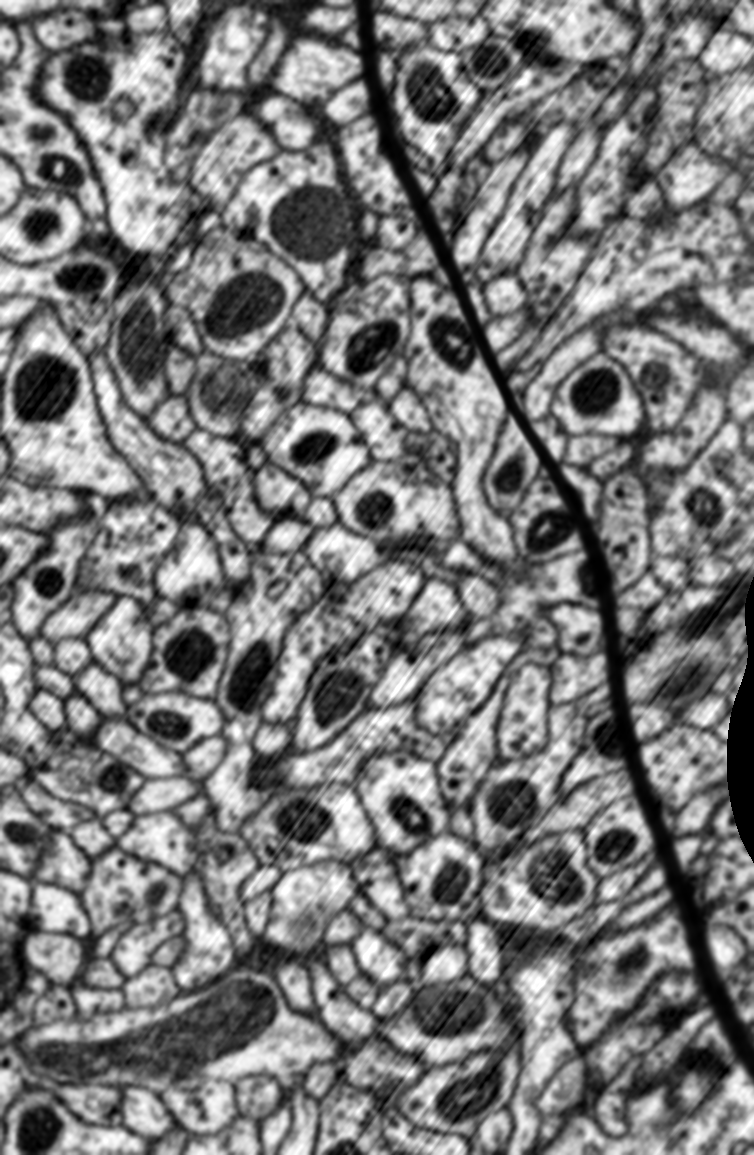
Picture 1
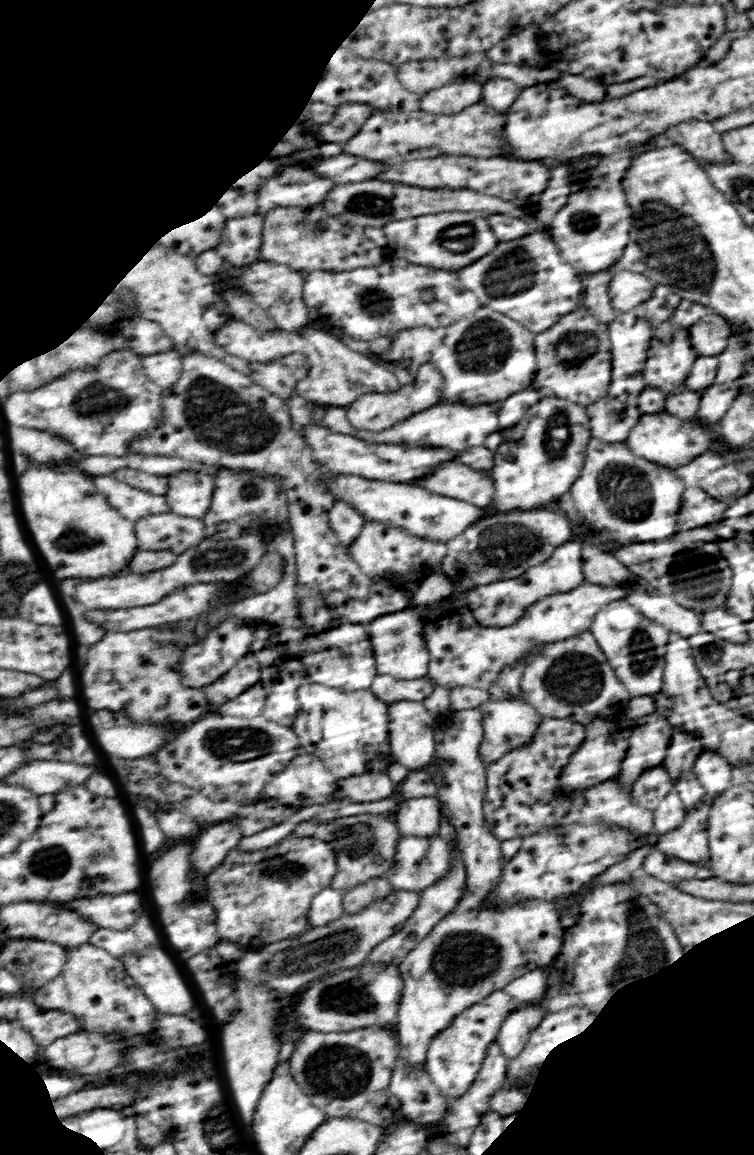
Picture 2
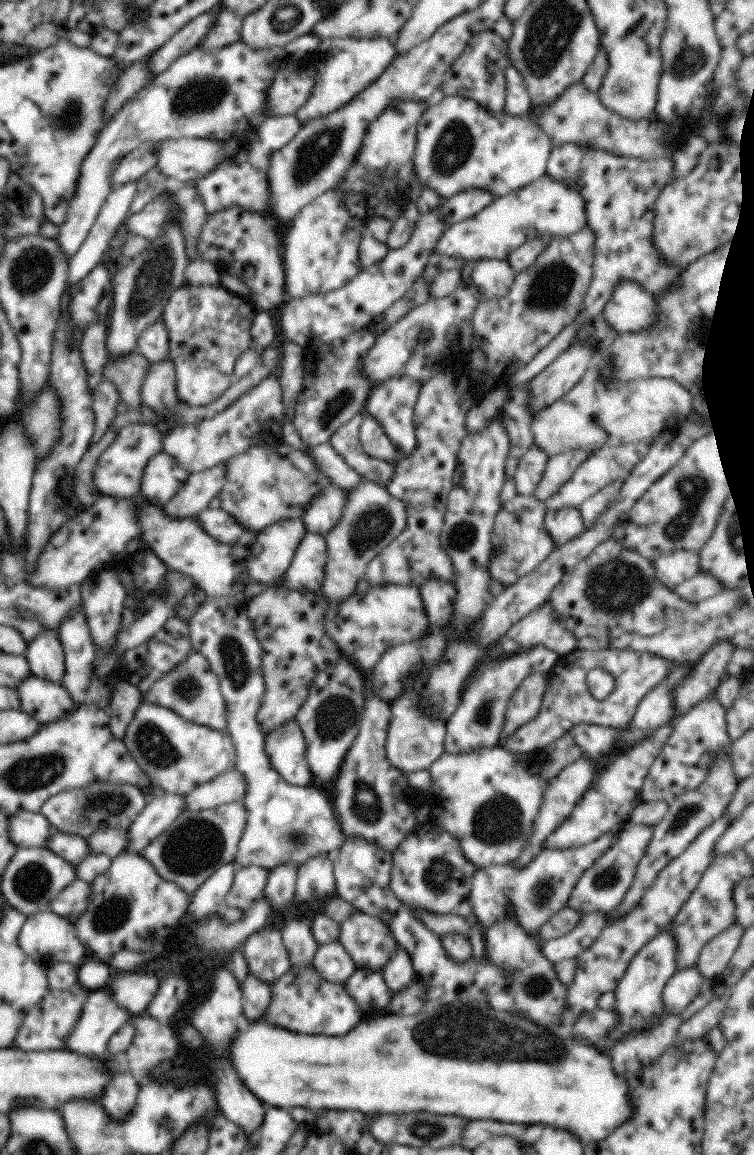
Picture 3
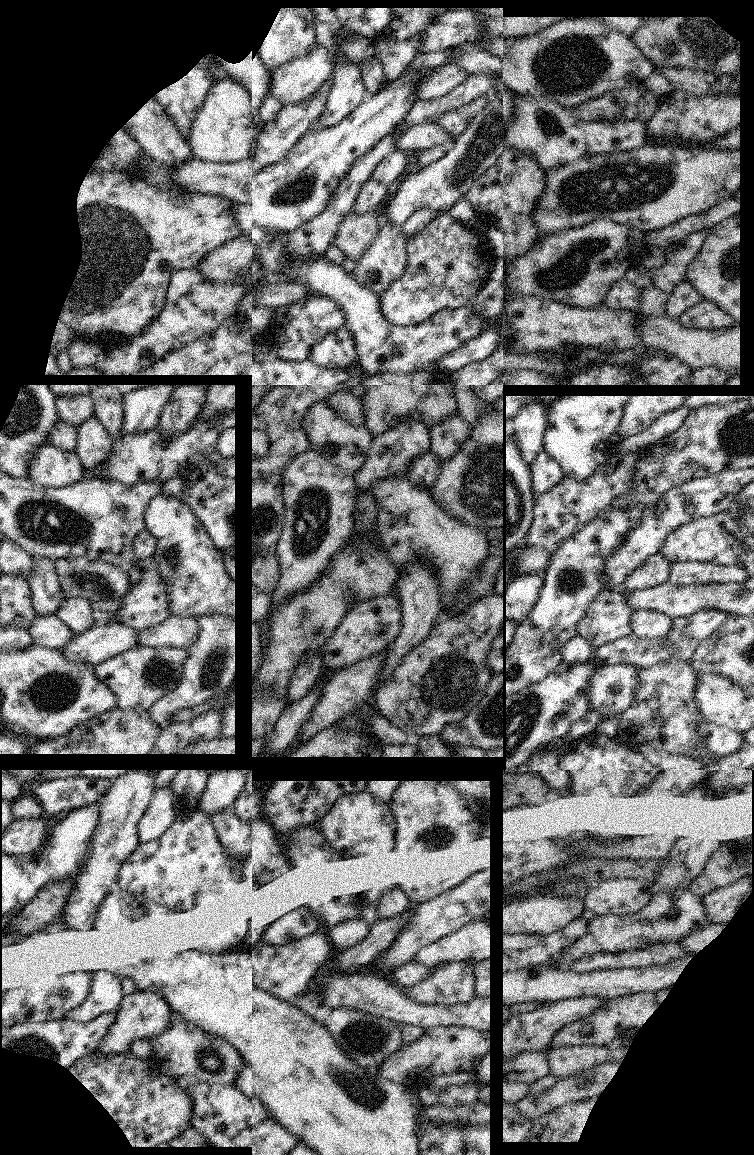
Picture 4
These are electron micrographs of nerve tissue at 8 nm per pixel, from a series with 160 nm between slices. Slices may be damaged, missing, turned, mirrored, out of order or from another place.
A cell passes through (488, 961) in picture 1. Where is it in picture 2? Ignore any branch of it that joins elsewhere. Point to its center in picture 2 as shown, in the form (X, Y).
(596, 299)

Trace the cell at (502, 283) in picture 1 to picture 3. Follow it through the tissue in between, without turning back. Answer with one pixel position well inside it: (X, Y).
(495, 277)

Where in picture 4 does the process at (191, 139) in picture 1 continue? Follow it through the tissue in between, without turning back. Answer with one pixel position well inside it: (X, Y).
(456, 122)

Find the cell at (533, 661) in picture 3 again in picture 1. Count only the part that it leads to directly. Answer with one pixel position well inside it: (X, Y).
(470, 757)

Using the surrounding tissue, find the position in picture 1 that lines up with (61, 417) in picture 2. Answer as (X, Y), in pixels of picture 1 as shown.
(692, 454)

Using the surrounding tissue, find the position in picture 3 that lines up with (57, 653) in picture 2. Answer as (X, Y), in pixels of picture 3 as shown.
(540, 286)

